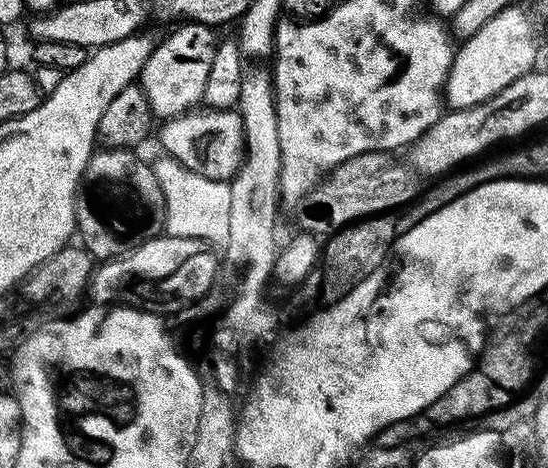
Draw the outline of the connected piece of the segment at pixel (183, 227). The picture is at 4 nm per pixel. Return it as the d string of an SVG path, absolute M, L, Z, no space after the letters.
M161 157L154 168L165 193L165 211L162 224L174 239L202 239L205 244L223 244L230 233L230 189L222 180L202 177L184 167L178 160Z

